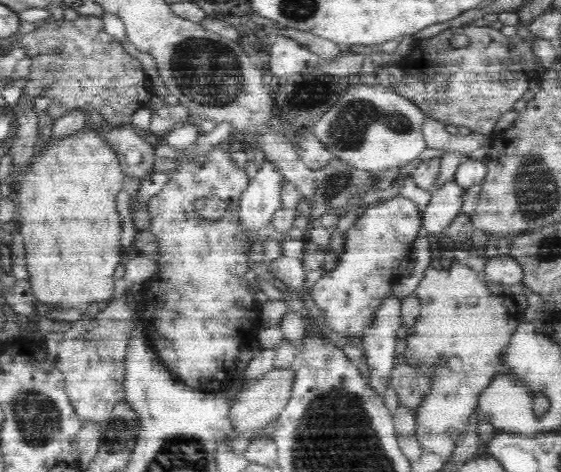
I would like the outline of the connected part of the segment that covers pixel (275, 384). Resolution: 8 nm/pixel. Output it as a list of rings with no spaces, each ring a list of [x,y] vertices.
[[[274,368],[262,374],[262,378],[250,380],[247,388],[240,392],[238,398],[232,402],[232,410],[229,412],[230,423],[234,426],[234,431],[238,436],[254,434],[273,425],[280,412],[284,410],[286,402],[290,400],[296,369]]]

